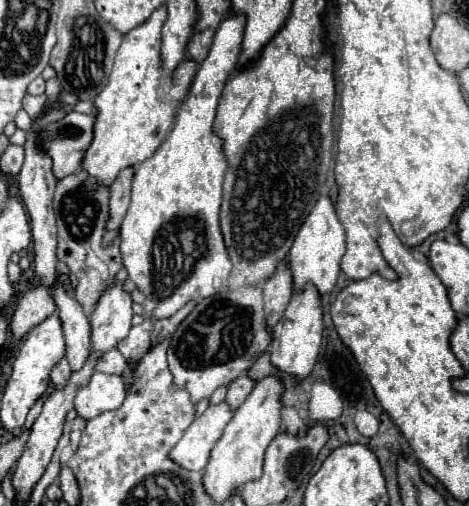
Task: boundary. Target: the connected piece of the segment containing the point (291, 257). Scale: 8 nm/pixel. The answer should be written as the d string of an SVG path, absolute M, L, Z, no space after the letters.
M322 194L316 202L316 206L312 208L310 216L306 218L306 222L302 224L300 232L296 234L296 240L288 252L288 262L290 262L290 270L292 270L292 278L294 278L294 286L296 290L300 290L306 282L312 282L320 294L328 294L341 271L341 260L346 252L346 235L344 226L340 224L338 216L336 216L336 206L330 200L328 194Z

